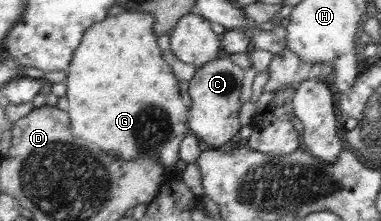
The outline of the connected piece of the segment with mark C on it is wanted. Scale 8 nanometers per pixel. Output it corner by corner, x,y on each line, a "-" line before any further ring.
224,54
216,61
206,63
204,67
197,68
194,79
190,82
190,94
193,107
190,114
190,127
193,133
198,134
207,148
224,148
228,145
243,126
241,122
242,87
247,70
238,65
228,54

